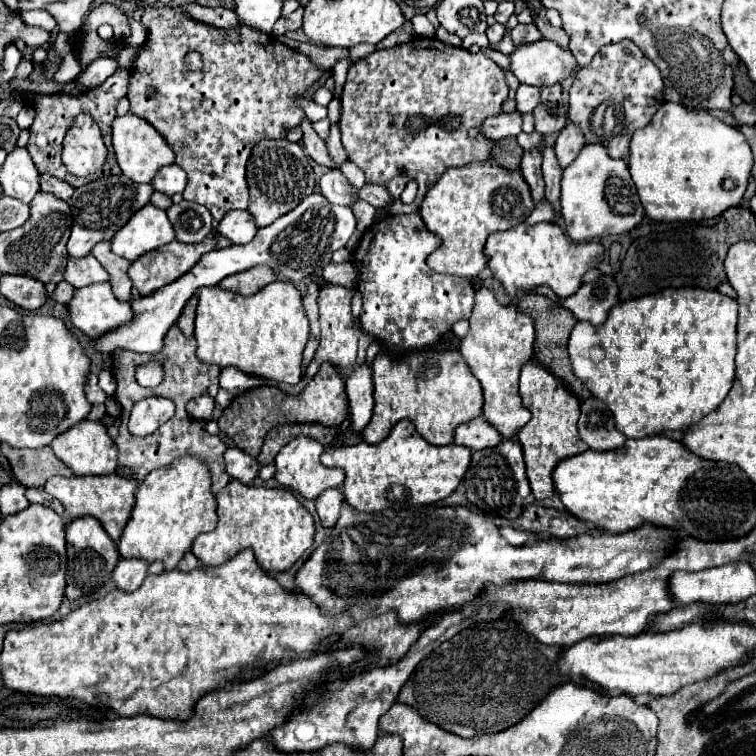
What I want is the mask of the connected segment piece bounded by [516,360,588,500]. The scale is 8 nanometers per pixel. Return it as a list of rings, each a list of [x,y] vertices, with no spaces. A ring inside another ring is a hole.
[[[530,360],[522,366],[520,396],[522,396],[524,406],[532,412],[532,418],[528,420],[528,426],[516,432],[516,440],[522,444],[530,488],[538,500],[550,498],[554,494],[552,470],[556,462],[588,450],[588,444],[580,438],[578,428],[576,428],[578,416],[580,416],[580,402],[562,384],[564,382],[560,382],[560,378],[556,378],[550,370],[546,370],[536,360]]]

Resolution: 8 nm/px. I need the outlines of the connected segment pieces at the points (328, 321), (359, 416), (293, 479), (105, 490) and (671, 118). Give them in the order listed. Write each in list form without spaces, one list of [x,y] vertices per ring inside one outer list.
[[[324,284],[318,294],[318,308],[320,308],[320,346],[316,350],[316,356],[312,362],[306,366],[304,380],[310,380],[312,374],[320,368],[320,364],[330,362],[338,368],[348,368],[356,362],[356,350],[358,350],[358,338],[354,334],[354,322],[352,322],[352,312],[350,312],[350,300],[352,300],[352,288],[344,286],[334,286],[334,284]]]
[[[362,364],[354,368],[354,372],[346,378],[346,394],[350,402],[350,418],[352,428],[356,432],[362,432],[364,426],[370,422],[374,400],[374,382],[372,382],[372,368],[368,364]]]
[[[300,435],[300,438],[294,438],[292,442],[288,442],[288,446],[284,446],[278,456],[274,458],[274,466],[276,466],[276,474],[274,478],[282,484],[288,486],[292,490],[296,490],[298,494],[302,494],[304,498],[318,498],[324,490],[328,488],[338,488],[344,482],[344,470],[340,468],[326,468],[320,462],[320,454],[322,454],[322,444],[308,438],[308,436]]]
[[[110,474],[110,476],[52,476],[46,480],[44,490],[48,494],[52,494],[54,498],[58,498],[64,504],[66,516],[70,520],[80,518],[80,516],[94,516],[100,520],[100,524],[104,526],[104,530],[114,538],[114,542],[120,540],[122,530],[126,526],[126,522],[130,520],[130,512],[134,508],[134,492],[136,492],[136,480],[132,478],[124,478],[118,474]]]
[[[664,102],[654,114],[652,122],[632,134],[628,166],[632,172],[632,180],[638,188],[644,212],[652,220],[704,220],[716,218],[724,210],[740,204],[752,170],[752,152],[738,128],[724,124],[722,120],[704,110],[686,110],[682,104]]]

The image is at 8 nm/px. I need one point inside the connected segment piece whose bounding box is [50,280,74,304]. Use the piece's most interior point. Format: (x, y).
(63, 291)

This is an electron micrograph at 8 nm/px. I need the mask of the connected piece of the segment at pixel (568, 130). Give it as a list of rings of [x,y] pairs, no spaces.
[[[566,124],[566,128],[558,134],[556,138],[556,156],[562,164],[562,168],[566,168],[568,164],[572,164],[572,160],[578,156],[578,152],[582,150],[582,146],[586,144],[582,130],[576,124]]]

